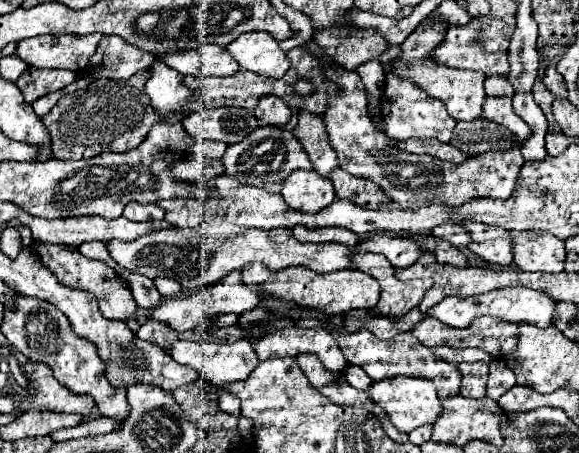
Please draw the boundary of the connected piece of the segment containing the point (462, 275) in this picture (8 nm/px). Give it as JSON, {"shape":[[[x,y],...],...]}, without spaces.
{"shape":[[[433,263],[429,267],[421,267],[421,265],[411,265],[407,269],[399,269],[397,271],[397,277],[399,279],[419,279],[419,273],[425,273],[429,277],[433,277],[435,285],[425,293],[423,301],[421,301],[421,311],[427,313],[433,305],[437,305],[441,299],[449,297],[449,295],[457,295],[457,297],[475,297],[475,295],[481,295],[481,293],[487,293],[487,291],[493,291],[493,289],[503,289],[503,287],[515,287],[515,285],[525,285],[521,281],[521,271],[515,271],[515,269],[509,269],[509,271],[489,271],[489,269],[481,269],[481,267],[453,267],[453,265],[439,265],[439,263]]]}

